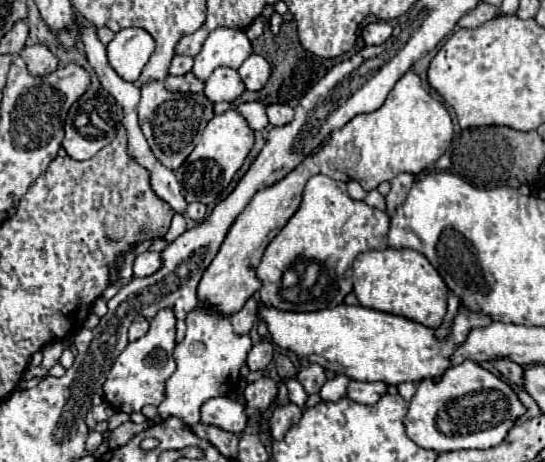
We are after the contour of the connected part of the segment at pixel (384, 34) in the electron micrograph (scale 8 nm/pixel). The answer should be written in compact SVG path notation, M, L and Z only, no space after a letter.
M384 20L374 22L374 24L368 24L368 26L364 28L362 36L364 36L366 46L382 44L382 42L386 42L386 40L392 36L392 24L390 24L390 22L384 22Z

